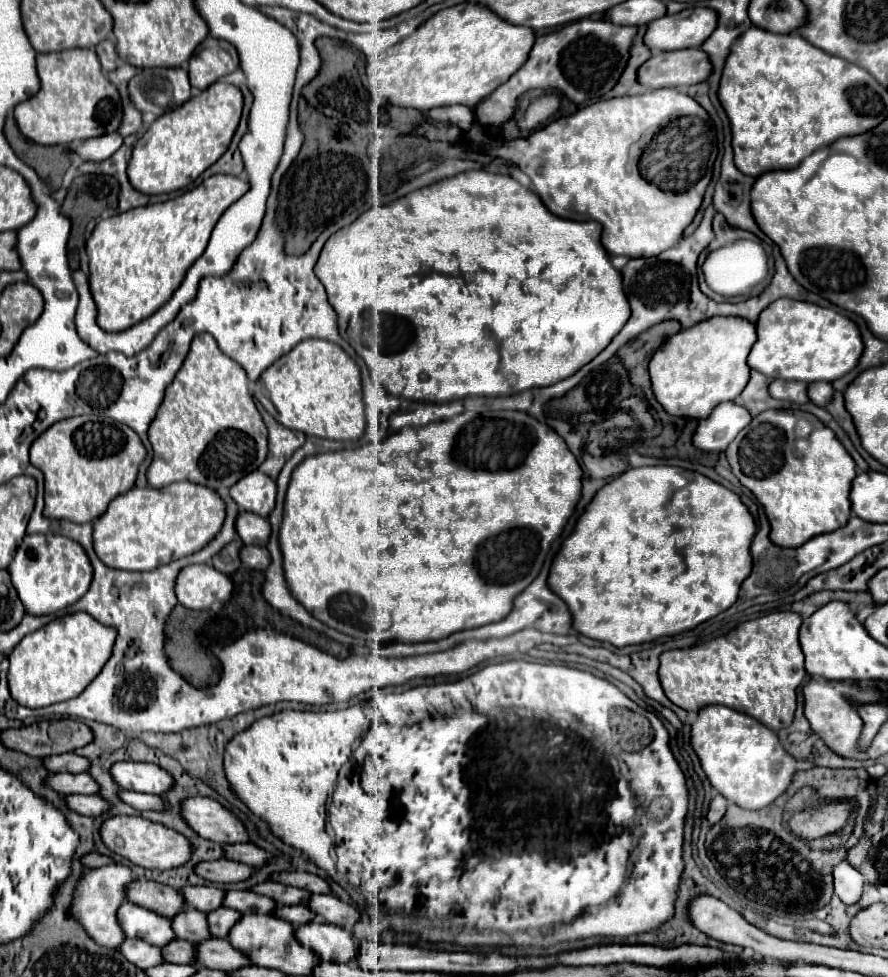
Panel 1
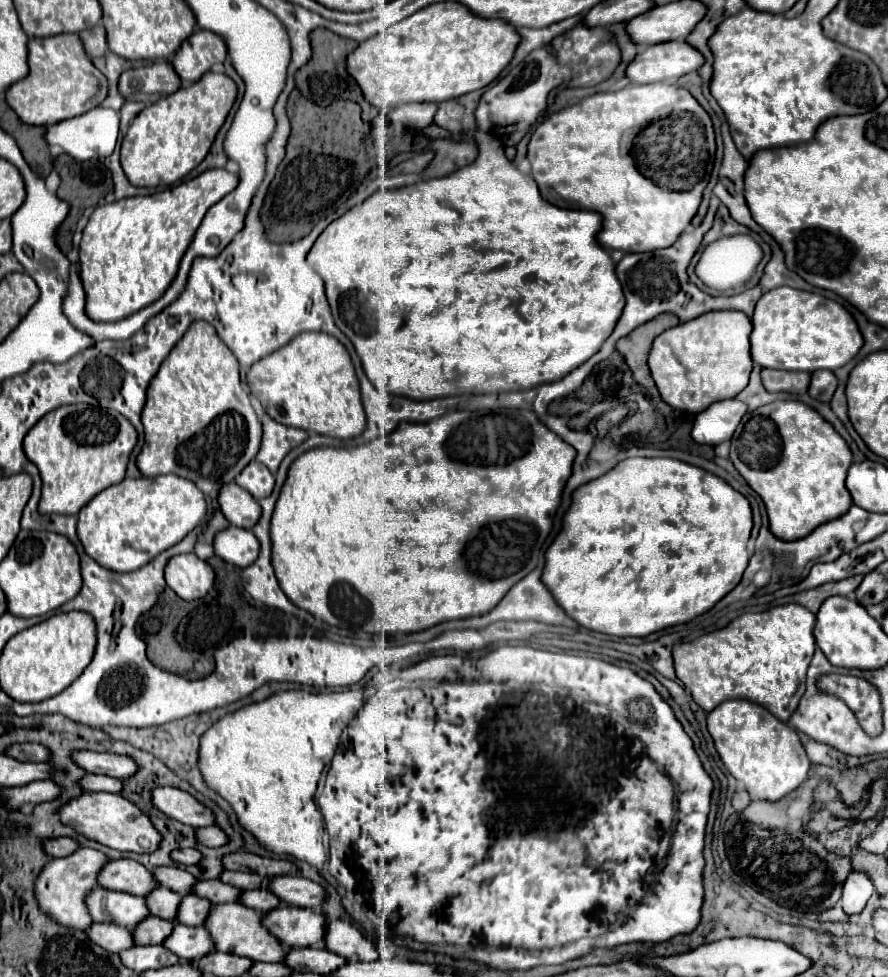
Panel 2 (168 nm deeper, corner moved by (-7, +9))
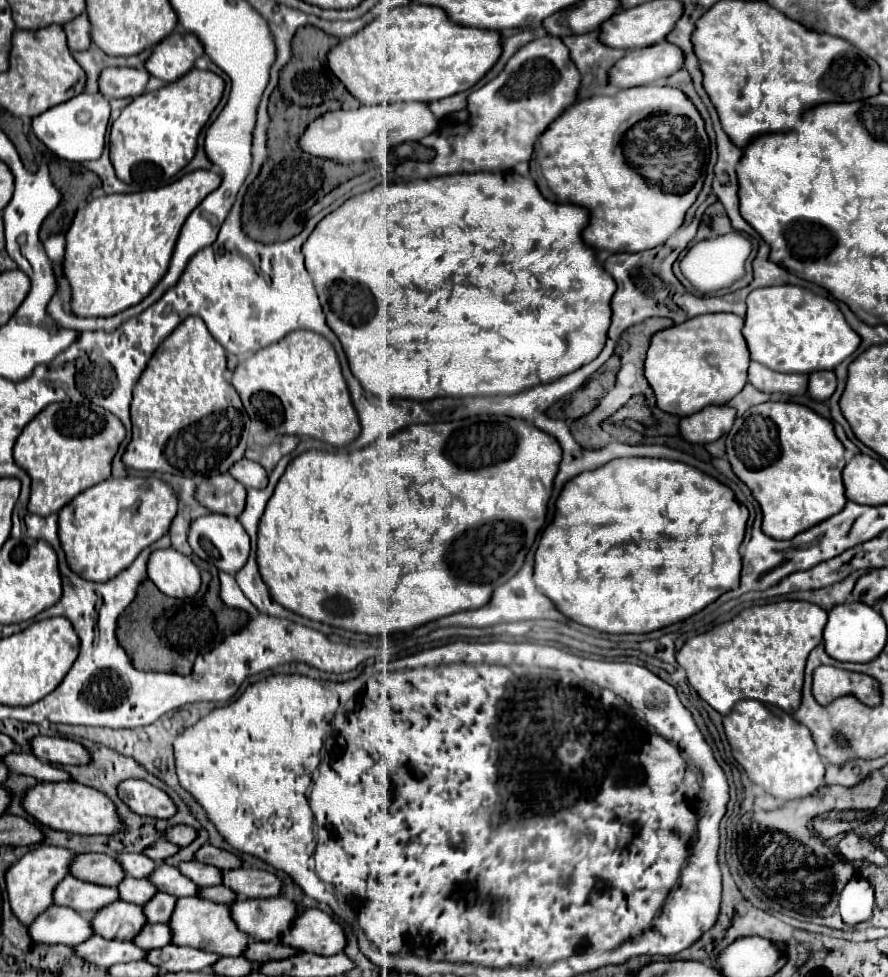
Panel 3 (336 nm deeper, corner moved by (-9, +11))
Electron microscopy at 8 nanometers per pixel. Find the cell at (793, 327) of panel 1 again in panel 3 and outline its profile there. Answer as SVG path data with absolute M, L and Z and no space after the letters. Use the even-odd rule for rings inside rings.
M766 286L756 288L746 298L748 312L744 318L744 340L750 358L770 370L781 373L810 374L834 370L860 344L858 334L846 324L840 308L800 286Z

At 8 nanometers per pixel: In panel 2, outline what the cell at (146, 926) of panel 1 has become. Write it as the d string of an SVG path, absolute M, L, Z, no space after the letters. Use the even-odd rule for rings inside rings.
M96 888L88 896L88 910L96 922L122 924L124 928L136 928L140 920L150 916L144 898L126 892L112 892L108 888Z

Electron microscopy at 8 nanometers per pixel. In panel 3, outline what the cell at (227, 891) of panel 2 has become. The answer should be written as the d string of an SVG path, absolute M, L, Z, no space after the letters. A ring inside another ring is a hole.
M160 864L158 870L154 870L154 874L150 874L148 880L154 882L154 886L160 892L166 892L166 894L172 894L178 898L198 894L198 886L194 886L194 882L190 878L182 876L180 870L176 866L170 866L170 864Z

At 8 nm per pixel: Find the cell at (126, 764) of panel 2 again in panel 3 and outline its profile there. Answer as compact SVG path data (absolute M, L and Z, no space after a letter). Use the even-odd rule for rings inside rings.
M34 736L30 740L32 754L50 764L86 764L90 762L90 756L86 754L86 748L70 738L60 736Z

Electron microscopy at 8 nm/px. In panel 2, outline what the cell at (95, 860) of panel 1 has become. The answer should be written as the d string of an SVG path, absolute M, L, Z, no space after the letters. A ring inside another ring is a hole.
M54 838L54 840L46 842L44 848L50 856L58 858L58 856L70 856L72 852L76 852L80 848L80 844L74 838L72 840L70 838Z

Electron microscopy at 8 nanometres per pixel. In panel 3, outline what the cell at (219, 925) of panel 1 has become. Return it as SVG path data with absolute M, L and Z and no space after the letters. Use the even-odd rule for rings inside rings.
M158 892L158 894L154 894L154 898L150 898L150 902L146 902L146 906L142 906L142 912L146 914L146 920L150 924L168 922L170 914L174 910L174 904L176 904L174 896Z

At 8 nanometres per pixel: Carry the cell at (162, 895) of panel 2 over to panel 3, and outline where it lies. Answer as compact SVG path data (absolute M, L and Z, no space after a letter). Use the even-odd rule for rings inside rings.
M124 878L120 884L118 884L118 894L122 900L126 902L132 902L132 904L138 904L142 906L144 902L148 902L154 894L156 894L156 886L152 882L148 882L146 878L144 880L138 880L138 878Z

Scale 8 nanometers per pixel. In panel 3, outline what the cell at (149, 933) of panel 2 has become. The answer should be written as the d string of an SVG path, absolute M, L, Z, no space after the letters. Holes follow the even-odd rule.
M118 900L98 910L92 918L92 924L94 924L94 934L98 936L110 940L132 940L146 924L146 918L140 906Z

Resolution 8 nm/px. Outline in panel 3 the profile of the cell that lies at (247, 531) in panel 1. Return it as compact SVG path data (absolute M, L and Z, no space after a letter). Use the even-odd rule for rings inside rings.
M216 474L196 484L194 498L210 512L238 516L246 504L246 488L230 474Z

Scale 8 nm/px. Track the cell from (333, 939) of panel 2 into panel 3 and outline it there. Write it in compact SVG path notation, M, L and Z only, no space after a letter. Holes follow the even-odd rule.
M300 906L298 920L294 920L294 926L290 926L290 932L286 930L280 942L296 950L322 956L342 952L346 944L342 928L326 912L304 906Z

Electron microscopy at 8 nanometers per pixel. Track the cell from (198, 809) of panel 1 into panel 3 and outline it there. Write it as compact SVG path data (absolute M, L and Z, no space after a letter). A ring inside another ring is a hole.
M124 780L118 784L120 800L140 816L170 818L176 814L174 802L160 788L144 780Z

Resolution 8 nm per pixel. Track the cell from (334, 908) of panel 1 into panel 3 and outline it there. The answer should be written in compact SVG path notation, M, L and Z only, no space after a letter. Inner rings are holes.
M234 868L234 870L222 870L222 884L242 900L246 898L272 898L280 896L282 882L264 870L254 868Z

